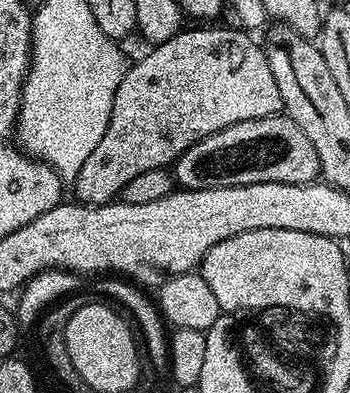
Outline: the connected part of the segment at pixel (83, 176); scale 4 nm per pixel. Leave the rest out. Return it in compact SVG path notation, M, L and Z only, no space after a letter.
M193 26L176 32L162 44L150 47L142 60L130 63L119 90L115 90L115 102L111 106L111 118L99 146L91 150L87 162L71 181L77 191L76 199L86 206L112 204L124 193L125 187L139 174L156 168L169 168L191 146L203 138L231 126L235 122L247 122L255 118L276 116L282 111L279 86L275 86L275 74L271 74L264 47L252 40L250 33L217 26Z

